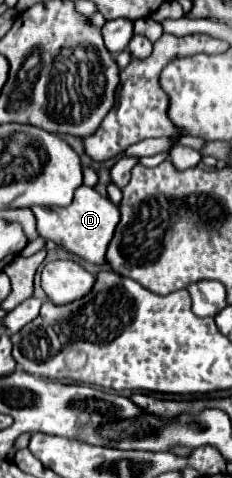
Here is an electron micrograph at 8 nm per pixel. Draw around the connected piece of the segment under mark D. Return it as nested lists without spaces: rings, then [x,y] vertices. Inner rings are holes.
[[[81,185],[75,191],[73,203],[69,207],[33,207],[33,213],[41,237],[55,241],[59,247],[63,247],[65,251],[77,255],[87,263],[93,265],[107,263],[105,259],[107,245],[111,243],[111,237],[119,223],[119,207],[113,205],[107,197],[101,197],[95,189]]]

